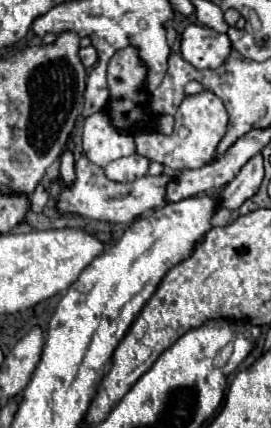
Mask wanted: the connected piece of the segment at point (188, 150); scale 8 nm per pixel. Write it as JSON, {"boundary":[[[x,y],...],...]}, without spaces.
{"boundary":[[[203,90],[197,96],[185,96],[183,104],[175,114],[175,130],[171,136],[157,134],[157,132],[139,132],[135,138],[137,154],[149,158],[151,162],[159,162],[171,170],[185,170],[185,168],[201,168],[217,156],[217,144],[225,136],[227,130],[227,112],[223,102],[209,90]]]}

